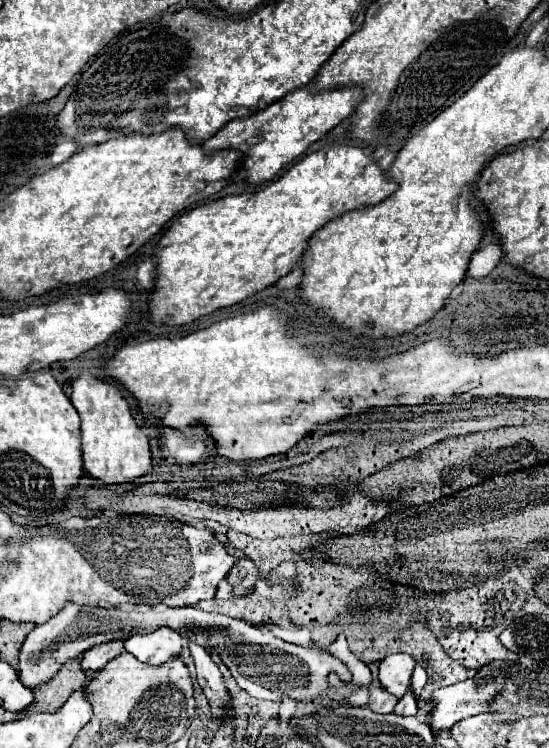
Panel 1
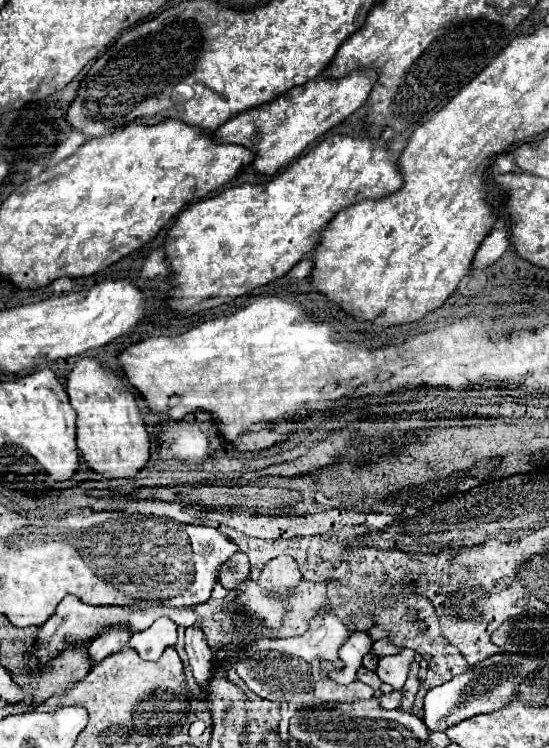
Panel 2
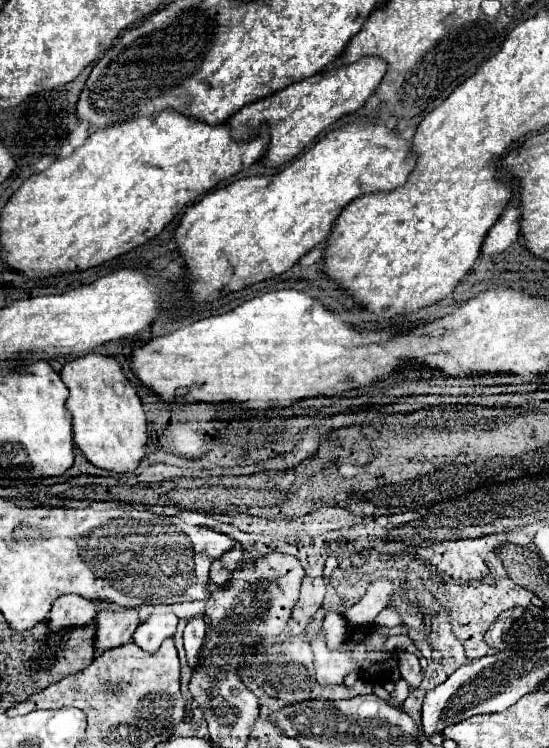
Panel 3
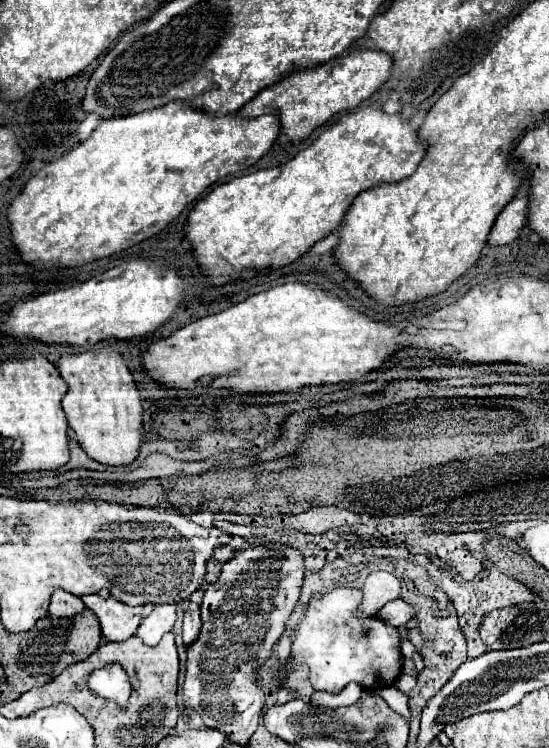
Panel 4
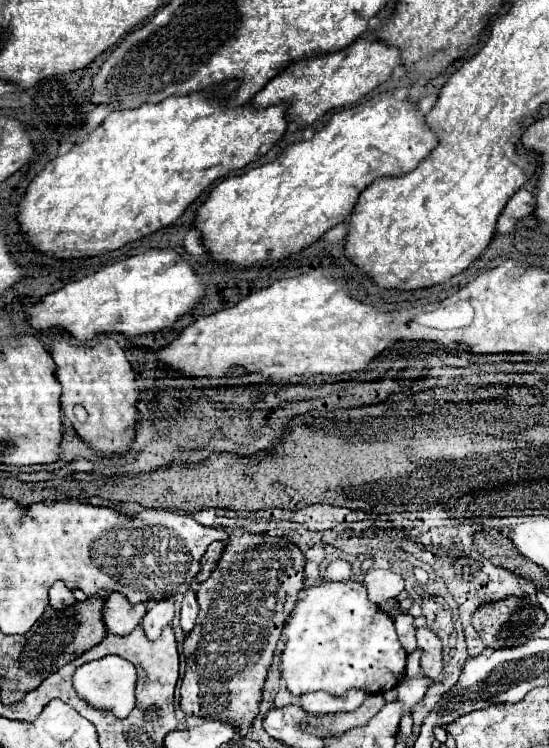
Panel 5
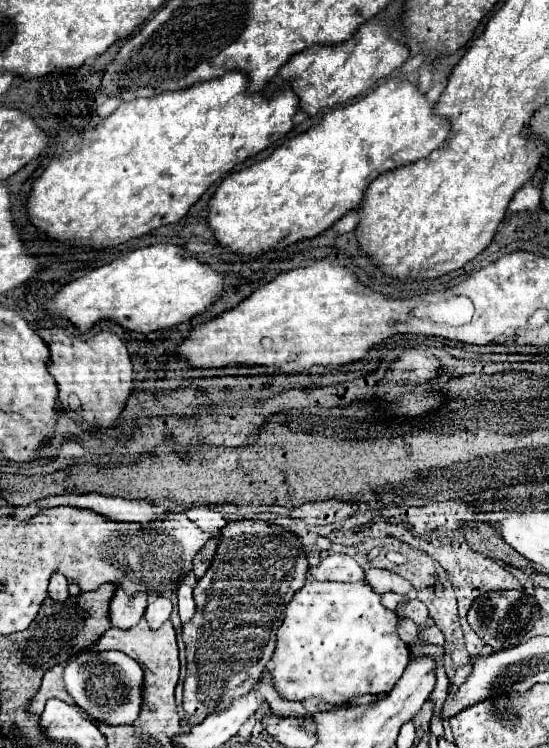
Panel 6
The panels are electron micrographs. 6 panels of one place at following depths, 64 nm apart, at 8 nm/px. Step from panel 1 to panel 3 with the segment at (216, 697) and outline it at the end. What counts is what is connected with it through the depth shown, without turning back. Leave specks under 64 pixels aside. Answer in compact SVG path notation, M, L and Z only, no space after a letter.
M202 616L190 618L186 628L184 628L184 648L186 648L186 656L188 656L190 668L196 668L196 664L198 664L198 652L202 648L204 634L206 634L204 618Z

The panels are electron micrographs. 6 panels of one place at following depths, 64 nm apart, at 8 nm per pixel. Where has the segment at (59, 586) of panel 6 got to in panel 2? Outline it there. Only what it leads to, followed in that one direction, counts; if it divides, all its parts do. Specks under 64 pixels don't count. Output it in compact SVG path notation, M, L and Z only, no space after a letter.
M70 594L58 604L56 612L48 618L48 622L44 626L40 626L40 632L36 636L38 646L32 652L40 658L40 662L46 664L48 656L56 656L56 652L62 652L70 644L80 644L80 642L88 642L88 640L96 638L110 624L130 624L132 632L136 632L136 630L148 628L158 614L160 612L156 612L156 610L152 610L152 612L136 612L134 610L132 612L122 606L92 606L92 604L84 604L82 600L76 600L76 596Z

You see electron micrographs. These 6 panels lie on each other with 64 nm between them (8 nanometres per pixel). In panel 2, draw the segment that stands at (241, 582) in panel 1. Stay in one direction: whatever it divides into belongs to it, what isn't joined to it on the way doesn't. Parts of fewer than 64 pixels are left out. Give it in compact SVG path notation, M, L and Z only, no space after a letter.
M238 550L236 556L232 556L232 560L228 560L228 564L224 564L224 568L220 568L218 582L228 590L236 590L238 584L248 578L248 574L250 574L248 556Z

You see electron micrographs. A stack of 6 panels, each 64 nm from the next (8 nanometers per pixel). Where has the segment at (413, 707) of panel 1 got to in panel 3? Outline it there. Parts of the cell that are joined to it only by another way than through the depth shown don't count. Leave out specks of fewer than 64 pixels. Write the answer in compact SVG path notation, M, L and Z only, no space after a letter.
M396 652L398 656L398 670L400 674L410 682L410 688L416 688L422 680L422 672L420 672L420 664L418 664L418 656L410 654L410 652Z

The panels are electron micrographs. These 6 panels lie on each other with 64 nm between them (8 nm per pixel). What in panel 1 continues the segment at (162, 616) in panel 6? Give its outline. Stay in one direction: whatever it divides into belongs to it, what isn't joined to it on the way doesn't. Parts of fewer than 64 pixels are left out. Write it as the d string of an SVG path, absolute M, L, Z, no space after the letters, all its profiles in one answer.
M162 626L150 634L134 634L126 640L126 652L134 654L140 662L146 664L164 664L168 658L178 656L182 650L182 636Z

